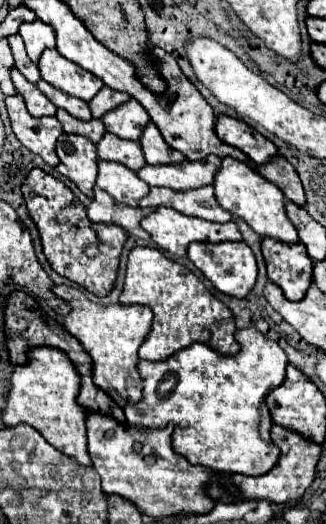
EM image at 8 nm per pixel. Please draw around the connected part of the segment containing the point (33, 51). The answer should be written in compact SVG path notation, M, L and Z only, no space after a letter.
M41 20L21 24L19 34L21 34L27 54L33 62L39 62L39 56L43 50L55 48L55 32L53 32L53 28L49 28L49 24L45 24Z

